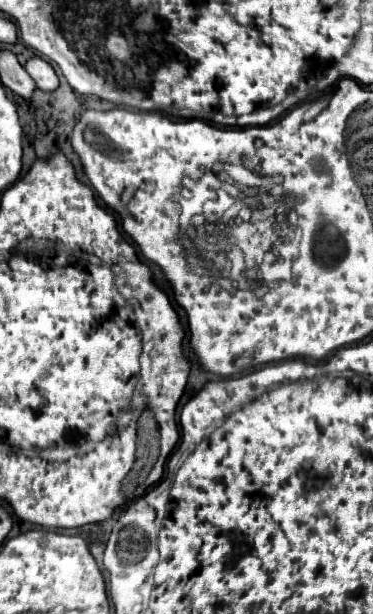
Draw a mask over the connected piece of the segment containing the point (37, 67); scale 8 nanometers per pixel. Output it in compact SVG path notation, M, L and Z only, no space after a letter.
M31 57L25 63L25 71L31 75L37 89L41 89L41 91L55 91L59 87L59 77L57 77L55 69L51 67L51 63L47 63L41 57Z

